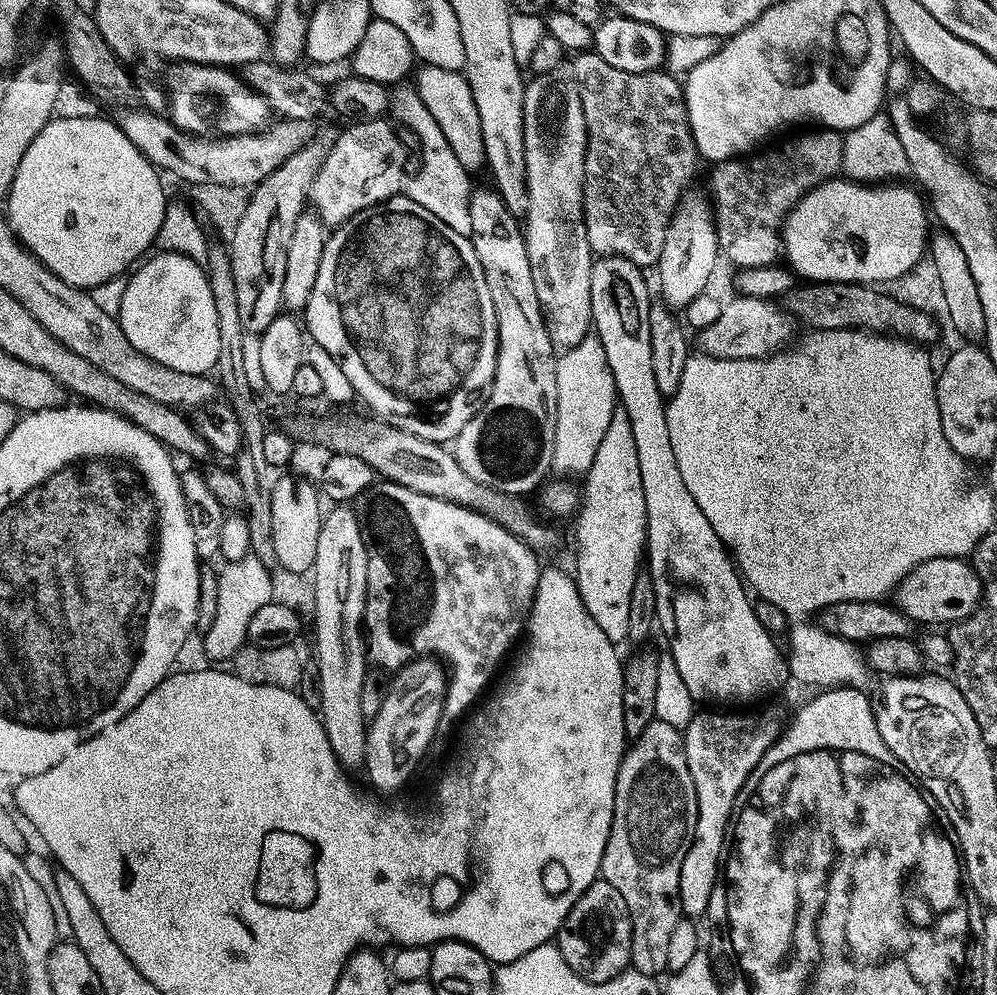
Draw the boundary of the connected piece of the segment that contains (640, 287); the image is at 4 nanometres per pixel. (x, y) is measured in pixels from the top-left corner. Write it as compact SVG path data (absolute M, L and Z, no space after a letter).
M621 256L597 259L590 274L590 302L594 334L606 350L606 362L614 378L619 407L630 418L630 430L634 430L638 474L642 476L642 494L646 498L646 573L653 582L655 619L668 635L667 651L672 653L693 700L760 700L778 691L788 676L790 680L790 664L784 661L779 646L772 641L775 640L773 633L767 632L756 617L753 601L748 601L746 585L728 549L718 534L714 534L710 518L702 514L698 502L694 502L690 490L686 490L686 482L682 482L678 458L674 458L670 446L670 426L666 426L666 400L655 384L649 318L654 306L648 301L648 284L644 276L638 265Z

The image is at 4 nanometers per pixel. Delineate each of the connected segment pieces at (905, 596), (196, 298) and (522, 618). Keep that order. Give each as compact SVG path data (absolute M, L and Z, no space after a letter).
M939 556L922 562L906 574L894 589L895 607L917 625L952 626L966 619L980 604L981 584L978 574L967 559Z
M157 251L155 255L149 255L127 277L128 285L120 296L120 312L118 311L122 330L134 346L134 350L146 354L154 362L162 362L162 366L170 366L174 370L199 376L211 373L220 357L220 327L218 310L214 306L214 294L210 294L208 273L201 265L195 264L189 256L161 251Z
M373 482L369 488L362 490L362 494L356 496L354 511L360 523L362 538L366 546L366 558L368 559L368 569L366 570L366 590L368 593L364 603L364 623L362 625L363 631L366 633L367 659L377 669L399 670L409 664L411 660L419 660L422 656L439 658L446 665L448 675L448 692L444 695L443 715L449 717L460 716L464 711L467 713L485 695L484 687L491 682L492 675L499 670L500 659L507 654L508 647L516 640L516 635L519 632L521 635L525 631L528 612L532 608L538 578L542 571L542 564L536 561L536 556L532 553L535 551L525 544L519 536L515 536L513 532L502 527L498 521L492 520L480 512L474 512L471 508L464 508L460 504L451 504L449 500L423 496L401 484Z

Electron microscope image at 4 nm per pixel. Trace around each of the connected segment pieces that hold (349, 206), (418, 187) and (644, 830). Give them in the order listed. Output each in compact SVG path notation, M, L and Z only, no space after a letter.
M383 117L364 118L337 135L327 162L311 183L308 199L325 227L342 225L354 214L375 207L403 189L406 150L386 121Z
M397 87L390 96L390 112L396 115L414 135L420 139L420 169L412 176L406 184L406 195L418 206L426 206L434 218L446 222L450 230L458 230L458 234L471 237L470 230L470 198L472 197L473 181L470 182L470 174L454 158L454 150L450 150L450 142L446 142L446 134L442 134L442 129L438 127L438 122L434 122L434 114L426 110L422 98L415 90L415 87Z
M654 719L649 725L642 730L640 737L633 739L627 745L624 757L620 759L620 769L616 775L616 797L614 798L614 810L612 811L612 829L608 835L606 842L606 850L603 851L602 862L600 863L600 876L610 882L610 886L614 886L614 890L618 890L618 894L622 894L622 899L626 902L626 906L630 910L630 918L632 919L632 963L631 967L635 971L654 976L663 977L668 972L668 957L666 955L668 947L670 947L670 937L674 935L674 926L678 926L678 922L682 918L680 911L680 895L678 894L678 882L681 878L682 858L686 854L686 850L693 842L694 826L698 818L698 802L696 801L696 791L694 790L694 782L690 778L690 766L686 766L686 750L684 749L684 738L681 729L666 722Z

